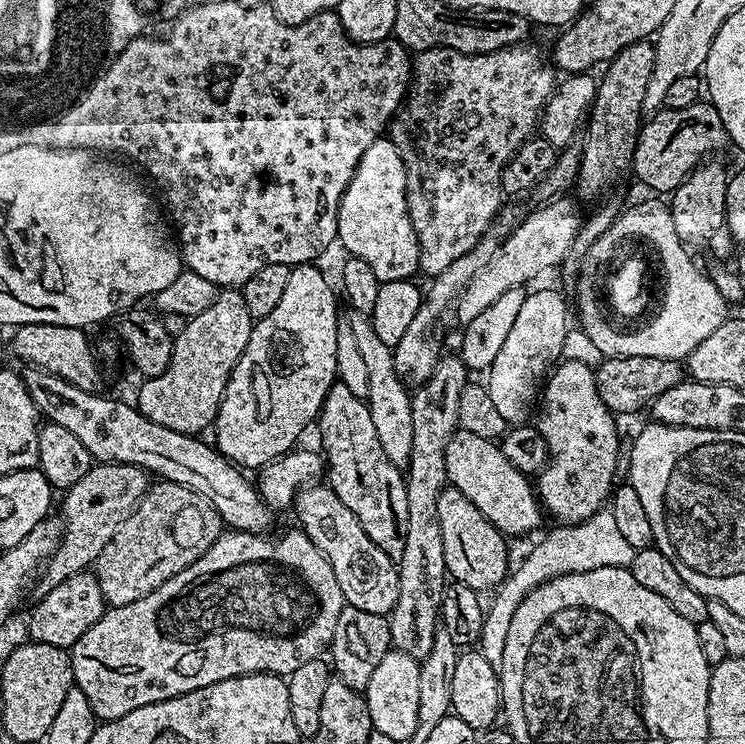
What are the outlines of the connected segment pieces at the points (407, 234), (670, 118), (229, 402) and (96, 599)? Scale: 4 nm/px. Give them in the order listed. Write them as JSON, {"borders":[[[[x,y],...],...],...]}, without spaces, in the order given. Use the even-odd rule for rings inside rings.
{"borders":[[[[390,138],[374,141],[367,148],[366,154],[362,154],[354,178],[350,178],[350,186],[346,186],[342,202],[338,206],[336,240],[345,248],[348,256],[357,256],[362,258],[362,262],[367,262],[370,270],[374,270],[374,278],[378,278],[381,284],[412,280],[420,272],[420,247],[414,234],[414,226],[410,222],[406,202],[406,170],[400,151]]],[[[701,102],[685,108],[663,107],[643,121],[636,149],[632,155],[631,171],[648,188],[671,194],[697,167],[713,154],[729,147],[726,126],[711,102]]],[[[311,263],[297,264],[292,268],[290,282],[286,282],[278,307],[271,314],[266,314],[266,318],[253,323],[250,342],[246,342],[246,350],[242,358],[238,358],[228,379],[216,415],[214,447],[241,469],[259,470],[270,461],[293,451],[304,427],[319,417],[330,386],[337,383],[338,322],[341,317],[336,313],[336,292],[316,267],[315,263]]],[[[88,570],[70,574],[66,582],[54,586],[39,598],[41,600],[30,608],[32,617],[28,635],[37,644],[49,644],[65,650],[74,647],[78,638],[82,638],[82,634],[86,634],[86,630],[90,630],[90,626],[94,626],[94,622],[98,622],[106,611],[104,595],[100,592],[95,575]]]]}

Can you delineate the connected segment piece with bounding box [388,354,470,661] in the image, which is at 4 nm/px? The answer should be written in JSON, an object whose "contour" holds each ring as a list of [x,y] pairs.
{"contour":[[[445,355],[438,362],[434,374],[425,384],[411,393],[414,414],[414,446],[410,446],[410,458],[406,469],[406,550],[398,562],[398,602],[388,616],[392,635],[392,648],[397,652],[410,654],[410,658],[421,661],[434,647],[436,629],[441,627],[440,604],[444,600],[446,587],[446,554],[442,551],[442,526],[438,524],[438,494],[448,484],[446,474],[446,446],[457,432],[459,425],[459,399],[462,390],[470,383],[470,370],[459,355]]]}

